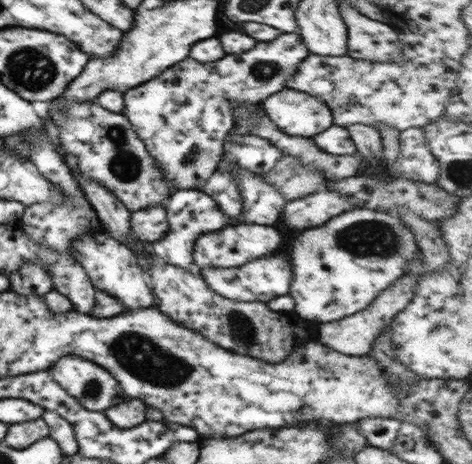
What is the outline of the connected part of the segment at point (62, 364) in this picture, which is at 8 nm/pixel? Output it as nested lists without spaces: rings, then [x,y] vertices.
[[[74,353],[64,355],[54,366],[51,366],[47,371],[51,374],[52,380],[58,384],[80,403],[80,406],[85,410],[95,412],[105,412],[112,406],[124,403],[128,400],[124,396],[124,391],[121,389],[121,384],[108,372],[104,367],[97,365],[91,360],[83,359],[81,356],[76,356]]]

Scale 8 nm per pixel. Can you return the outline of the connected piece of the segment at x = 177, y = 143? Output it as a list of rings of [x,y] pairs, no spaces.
[[[294,32],[282,33],[278,38],[272,40],[272,42],[258,42],[252,50],[244,52],[240,58],[238,58],[238,54],[228,54],[226,58],[222,58],[222,60],[218,60],[218,62],[212,62],[212,64],[200,64],[200,62],[196,62],[196,60],[184,60],[184,62],[178,62],[176,66],[172,66],[172,68],[168,68],[168,70],[159,73],[158,78],[149,80],[143,85],[132,87],[130,90],[123,93],[123,115],[130,121],[136,134],[144,141],[147,151],[155,160],[159,170],[163,172],[163,178],[167,180],[169,186],[172,186],[174,192],[182,189],[196,189],[198,186],[203,185],[212,174],[215,173],[215,170],[219,168],[218,163],[221,161],[221,156],[223,156],[224,152],[224,140],[226,135],[233,128],[233,125],[236,123],[233,120],[233,110],[240,105],[260,104],[263,100],[272,96],[272,94],[279,93],[280,90],[287,86],[288,79],[292,78],[293,74],[296,74],[298,67],[300,67],[300,63],[306,59],[309,53],[308,47],[302,40],[301,34],[299,32]]]

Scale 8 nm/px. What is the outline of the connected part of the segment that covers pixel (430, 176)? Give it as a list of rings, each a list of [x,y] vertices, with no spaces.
[[[410,127],[399,136],[400,156],[397,173],[411,181],[435,184],[441,175],[436,157],[430,152],[422,127]]]

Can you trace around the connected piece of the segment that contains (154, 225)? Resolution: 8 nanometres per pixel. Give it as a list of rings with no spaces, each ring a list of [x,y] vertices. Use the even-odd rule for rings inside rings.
[[[167,202],[152,205],[144,210],[134,211],[130,217],[131,232],[140,240],[152,243],[161,240],[168,232],[169,222],[167,219]]]

